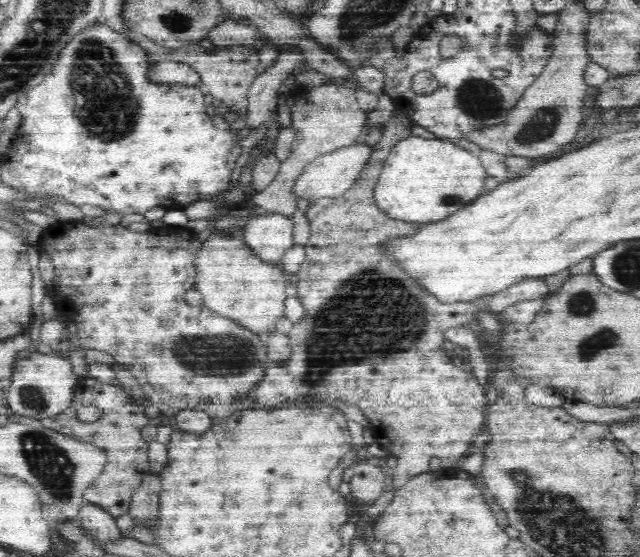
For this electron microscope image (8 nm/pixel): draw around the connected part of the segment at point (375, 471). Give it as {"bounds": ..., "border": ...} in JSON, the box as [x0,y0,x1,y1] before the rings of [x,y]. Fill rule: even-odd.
{"bounds":[349,459,387,504],"border":[[[364,459],[351,465],[353,477],[349,480],[352,495],[358,502],[371,504],[381,496],[387,477],[379,466],[366,463]]]}

